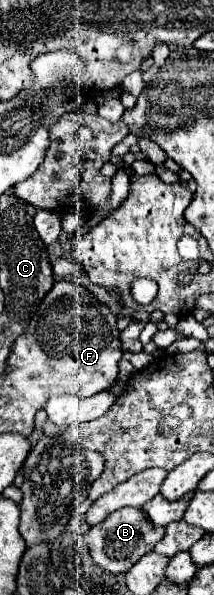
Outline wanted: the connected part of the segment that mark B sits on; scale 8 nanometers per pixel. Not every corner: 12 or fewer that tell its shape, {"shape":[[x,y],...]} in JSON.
{"shape":[[121,508],[91,526],[95,564],[127,572],[163,538],[141,508]]}

